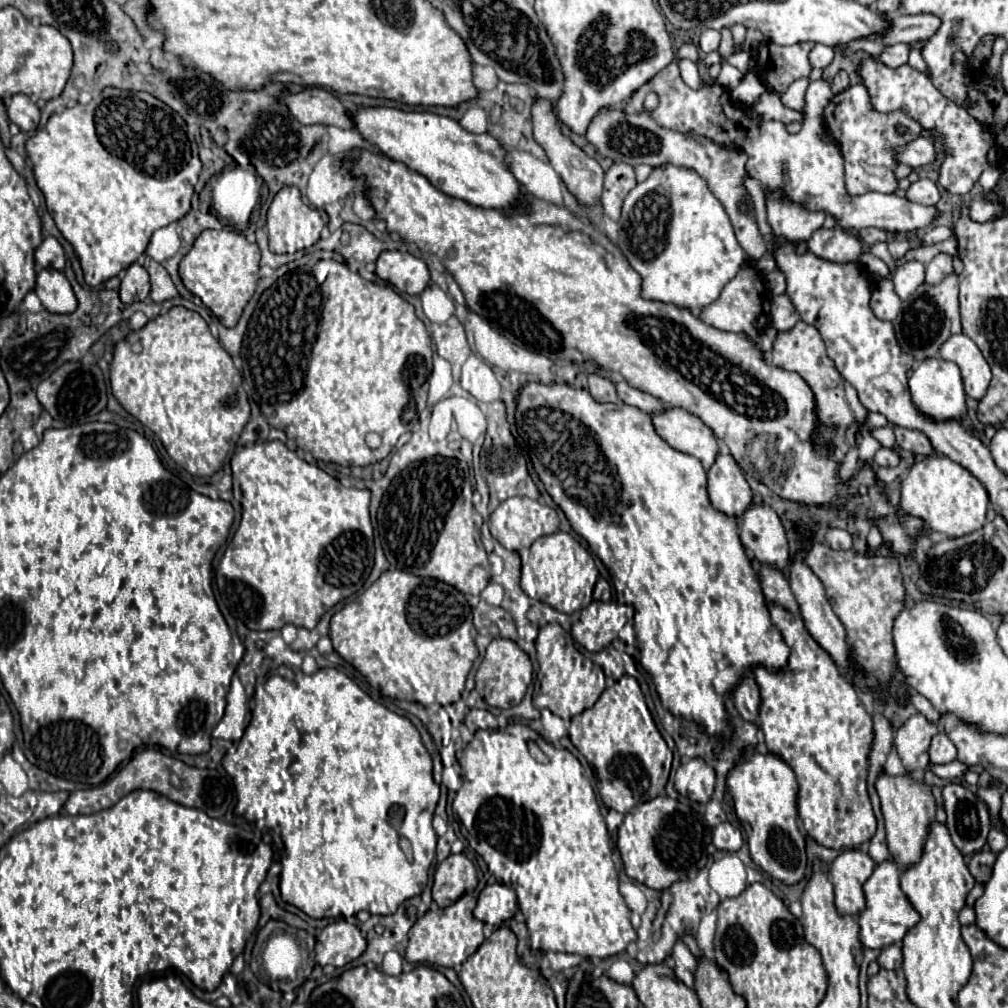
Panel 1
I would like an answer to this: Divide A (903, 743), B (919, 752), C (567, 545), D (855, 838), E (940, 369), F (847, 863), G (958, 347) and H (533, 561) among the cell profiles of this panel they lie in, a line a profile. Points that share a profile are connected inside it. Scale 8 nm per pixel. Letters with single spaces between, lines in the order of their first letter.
A B
C H
D
E
F
G

